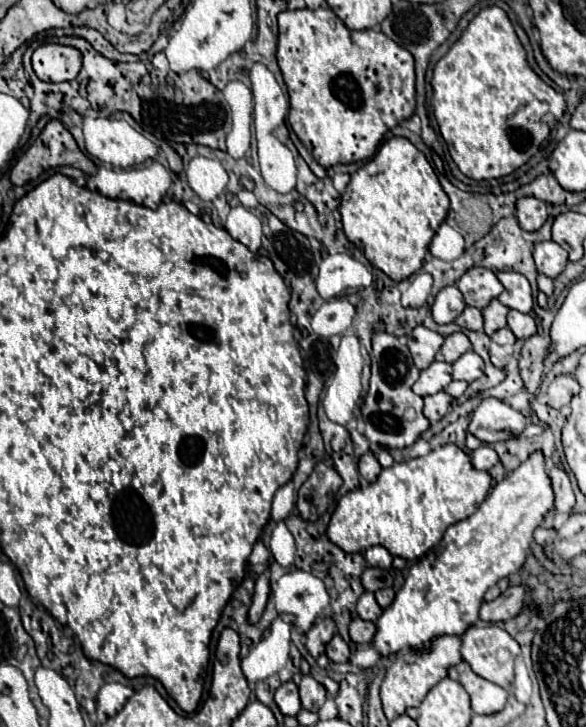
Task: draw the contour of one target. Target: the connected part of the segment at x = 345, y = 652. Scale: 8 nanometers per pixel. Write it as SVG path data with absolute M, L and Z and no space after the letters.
M335 635L335 637L329 641L325 655L327 655L333 663L345 663L345 661L349 661L351 651L349 651L349 645L341 639L341 635Z

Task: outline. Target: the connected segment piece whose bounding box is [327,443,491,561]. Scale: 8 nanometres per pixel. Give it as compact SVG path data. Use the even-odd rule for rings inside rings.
M447 443L425 457L393 463L381 471L375 483L341 497L327 537L345 553L363 553L369 547L383 545L391 555L415 561L441 541L449 525L473 515L489 487L491 475L475 469L465 451Z

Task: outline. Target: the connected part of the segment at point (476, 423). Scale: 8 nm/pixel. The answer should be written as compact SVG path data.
M487 397L475 409L469 425L469 433L473 433L483 443L497 443L511 437L519 437L527 427L527 419L511 409L507 403Z

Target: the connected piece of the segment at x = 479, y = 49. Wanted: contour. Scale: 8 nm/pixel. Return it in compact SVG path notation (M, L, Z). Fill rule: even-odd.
M485 7L475 15L465 33L453 43L449 53L433 69L433 111L439 131L447 143L449 155L469 179L499 179L511 175L525 165L549 137L551 129L567 111L561 93L551 89L527 63L525 49L521 47L507 13L499 7Z

